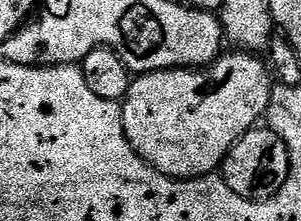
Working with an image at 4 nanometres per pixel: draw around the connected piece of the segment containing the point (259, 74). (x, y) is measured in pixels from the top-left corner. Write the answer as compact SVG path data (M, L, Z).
M230 50L219 56L213 64L204 68L165 68L159 72L148 72L139 75L137 79L131 83L126 99L121 101L124 134L128 138L128 142L136 150L136 154L139 158L146 161L147 164L152 165L156 171L162 172L165 176L170 177L171 180L195 180L198 176L209 176L217 173L219 169L221 169L228 150L232 150L232 146L235 142L265 117L268 106L270 105L272 73L267 61L263 59L263 57L261 60L260 57L261 55L245 50Z

